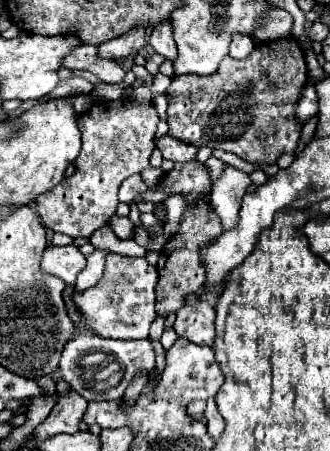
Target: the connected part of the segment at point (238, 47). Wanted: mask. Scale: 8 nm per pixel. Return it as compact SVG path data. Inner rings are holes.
M234 36L232 44L230 44L230 56L232 58L242 60L242 58L250 56L252 50L254 50L254 42L250 36Z

